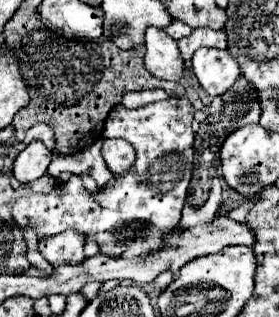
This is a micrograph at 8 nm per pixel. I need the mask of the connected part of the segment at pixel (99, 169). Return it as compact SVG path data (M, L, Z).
M102 139L92 143L90 147L82 149L76 155L52 155L52 163L46 171L48 177L58 177L62 171L74 173L74 175L92 175L98 187L106 187L114 175L106 167L106 161L101 153Z

